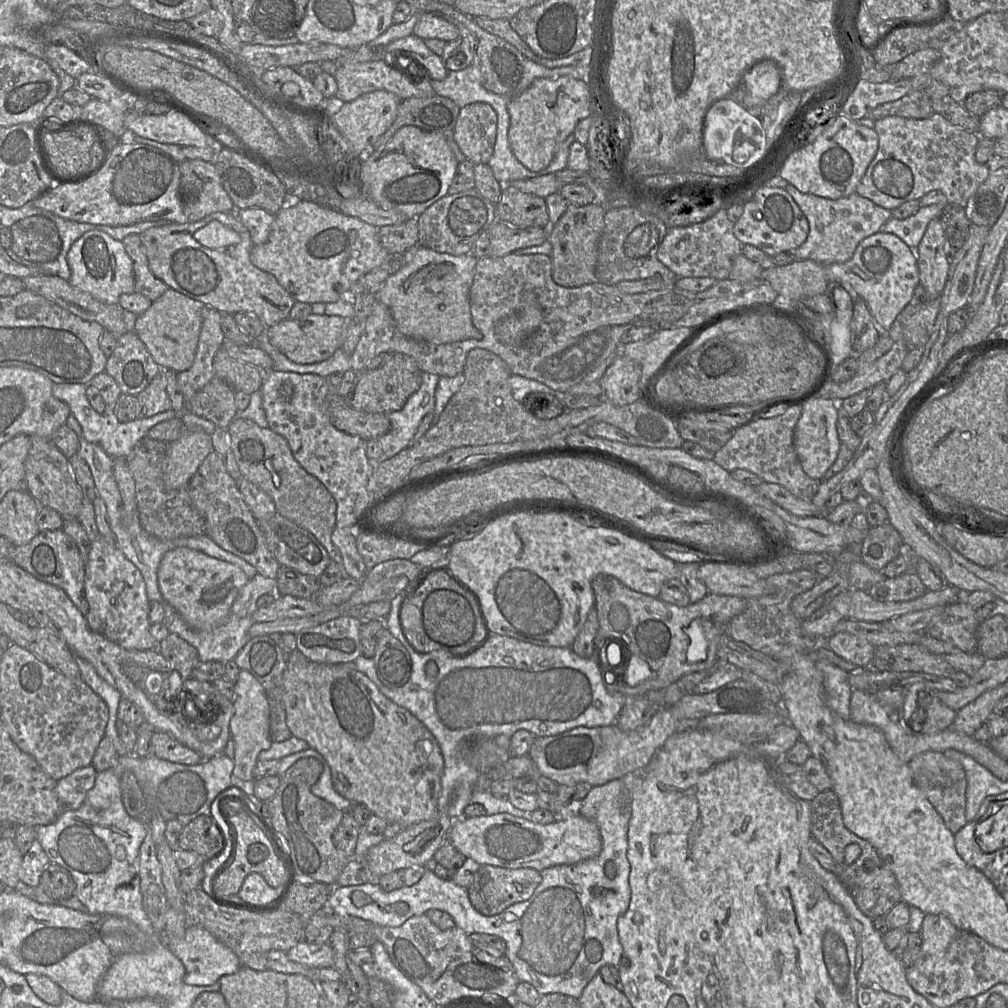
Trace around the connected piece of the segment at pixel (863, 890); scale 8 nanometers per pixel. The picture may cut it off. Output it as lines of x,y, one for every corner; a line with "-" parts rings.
832,789
819,792
810,801
811,834
832,855
832,871
853,897
856,905
869,918
885,916
889,910
902,900
898,881
886,866
871,843
851,832
843,822
838,796

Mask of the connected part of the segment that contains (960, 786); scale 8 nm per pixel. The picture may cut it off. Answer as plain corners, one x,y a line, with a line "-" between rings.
937,751
917,754
909,765
915,784
941,815
945,825
953,834
959,832
968,823
966,820
967,779
962,765
948,758
944,752

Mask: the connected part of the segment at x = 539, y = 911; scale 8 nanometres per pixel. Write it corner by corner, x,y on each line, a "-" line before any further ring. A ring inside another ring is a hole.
614,779
610,782
607,782
603,785
594,786
592,789
588,792
588,794
583,798
581,802
575,805
575,814
580,814
583,817
593,820
598,828
601,835
602,840
602,849
599,855
597,855
594,858
587,859
575,864
569,864
569,865
556,865
552,867
548,867
542,871
540,871
542,880
540,884
535,889
533,895
526,901
519,902
516,904
513,904
500,912
499,914
492,915
492,916
485,916
478,912
474,906
472,905
469,895
468,895
468,889
458,886
451,880
445,880
442,878
439,878
431,869
426,869
423,876
420,878
420,880
415,883
412,886
402,886
399,889
395,889
393,891
386,892
384,891
377,883
366,883
361,885
356,885
356,890
360,889
359,891
363,891
365,894
367,894
373,901
378,901
380,905
382,905
382,902
404,902
408,905
408,918
404,920
405,923
409,918
413,916
420,916
425,914
428,910
436,909
441,910
446,913
448,913
455,925
461,929
463,929
468,935
472,933
484,933
484,934
490,934
500,937
504,940
506,943
506,950
504,955
509,959
511,962
516,977
519,982
528,982
531,985
535,987
535,989
538,991
538,993
542,996
549,993
559,993
563,995
571,996
575,999
579,999
584,988
587,986
587,984
592,980
592,978
599,973
600,969
605,965
612,965
615,967
618,967
620,963
620,959
622,956
623,948
620,943
619,937
618,937
618,931
617,931
617,921
618,918
624,914
630,903
631,898
631,889
629,885
629,873
630,873
630,863
627,859
627,850
628,850
628,823
630,819
630,792
628,788
626,787
624,781
622,779

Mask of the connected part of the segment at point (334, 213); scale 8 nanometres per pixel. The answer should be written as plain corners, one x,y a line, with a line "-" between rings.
301,200
293,206
282,207
274,215
268,240
261,245
253,246
250,261
260,270
272,274
295,302
311,305
333,303
340,298
348,297
352,285
361,276
389,261
391,256
379,241
378,227
346,216
339,210

